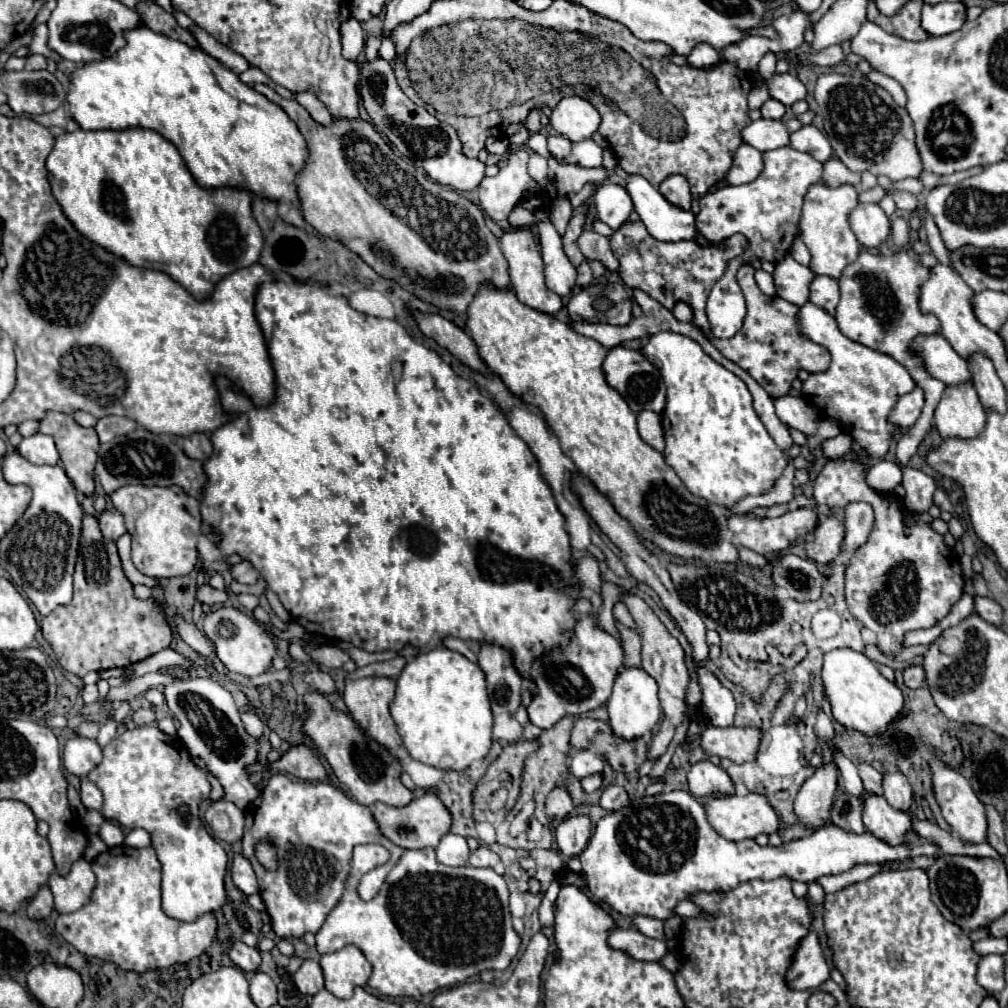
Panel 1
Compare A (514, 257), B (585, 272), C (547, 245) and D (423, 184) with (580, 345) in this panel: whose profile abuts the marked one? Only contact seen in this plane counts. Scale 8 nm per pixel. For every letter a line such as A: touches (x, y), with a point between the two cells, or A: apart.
A: touches (528, 305)
B: apart
C: apart
D: touches (479, 291)

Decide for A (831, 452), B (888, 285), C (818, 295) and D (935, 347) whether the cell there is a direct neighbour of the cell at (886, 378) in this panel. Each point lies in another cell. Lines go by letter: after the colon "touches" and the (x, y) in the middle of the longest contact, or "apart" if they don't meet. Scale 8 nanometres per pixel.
A: touches (849, 435)
B: touches (874, 349)
C: touches (821, 308)
D: apart

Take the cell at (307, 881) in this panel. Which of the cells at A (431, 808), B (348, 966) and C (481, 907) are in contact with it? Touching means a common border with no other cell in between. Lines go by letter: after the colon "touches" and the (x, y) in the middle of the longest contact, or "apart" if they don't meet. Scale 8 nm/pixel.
A: touches (383, 833)
B: apart
C: touches (349, 874)

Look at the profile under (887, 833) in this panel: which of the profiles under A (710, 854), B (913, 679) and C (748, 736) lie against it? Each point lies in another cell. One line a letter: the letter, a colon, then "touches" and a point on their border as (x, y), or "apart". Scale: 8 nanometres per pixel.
A: touches (888, 843)
B: apart
C: apart

